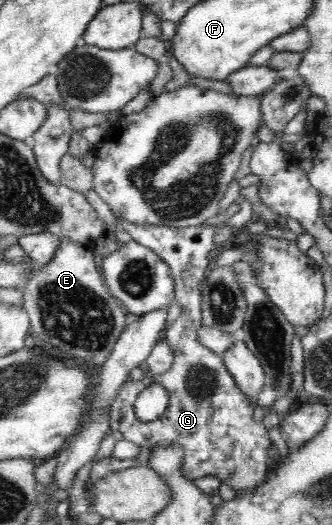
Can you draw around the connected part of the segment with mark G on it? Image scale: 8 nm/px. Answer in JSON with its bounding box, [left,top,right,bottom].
[84,219,272,504]

